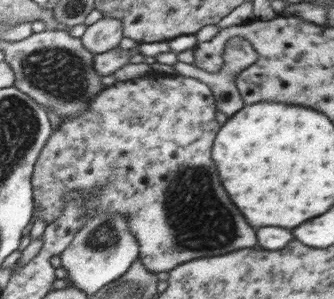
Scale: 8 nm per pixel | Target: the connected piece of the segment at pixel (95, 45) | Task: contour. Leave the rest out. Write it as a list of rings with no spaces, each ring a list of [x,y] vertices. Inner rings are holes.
[[[102,16],[85,28],[80,40],[86,51],[99,54],[114,49],[123,37],[122,20],[118,17]]]

